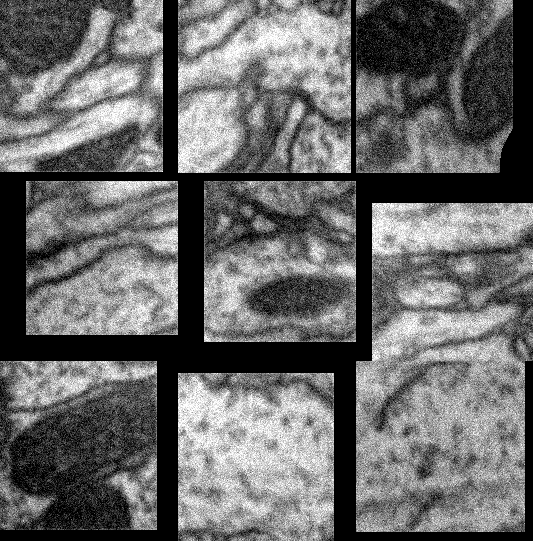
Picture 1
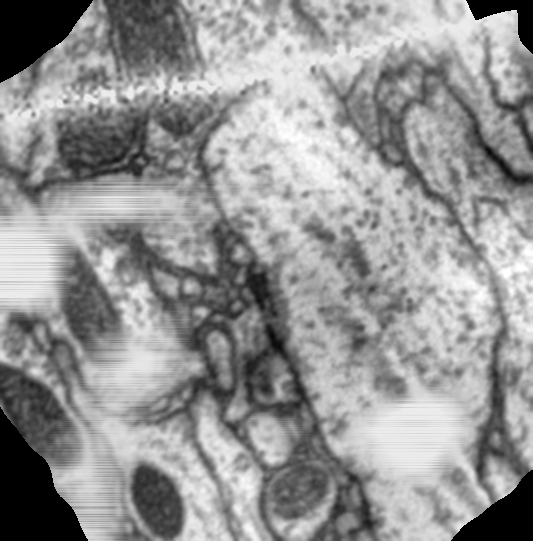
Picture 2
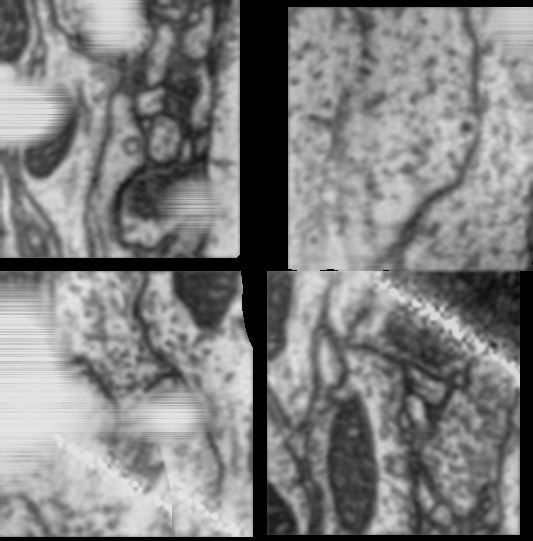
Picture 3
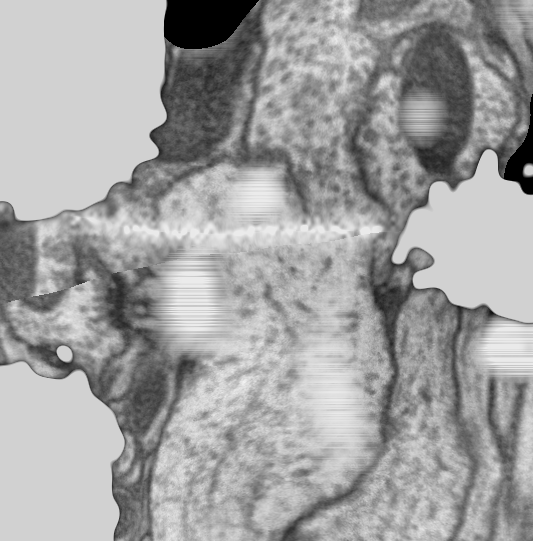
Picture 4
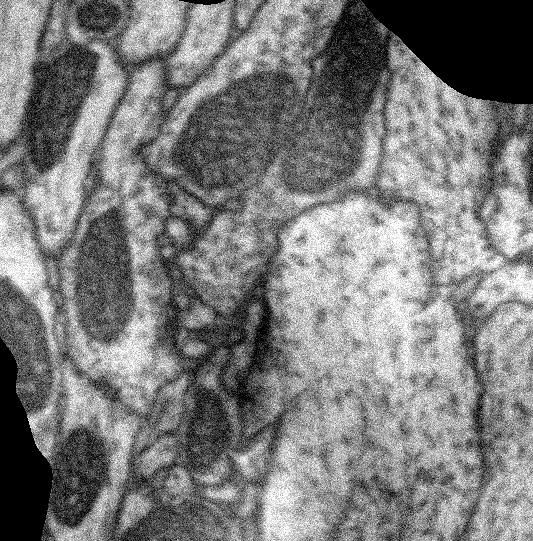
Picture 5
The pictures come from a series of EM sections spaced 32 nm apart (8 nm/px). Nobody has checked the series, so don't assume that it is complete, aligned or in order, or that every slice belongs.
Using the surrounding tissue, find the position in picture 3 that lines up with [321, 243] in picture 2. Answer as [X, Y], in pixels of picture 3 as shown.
[35, 529]

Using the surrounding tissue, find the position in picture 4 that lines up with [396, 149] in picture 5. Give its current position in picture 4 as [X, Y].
[266, 105]

